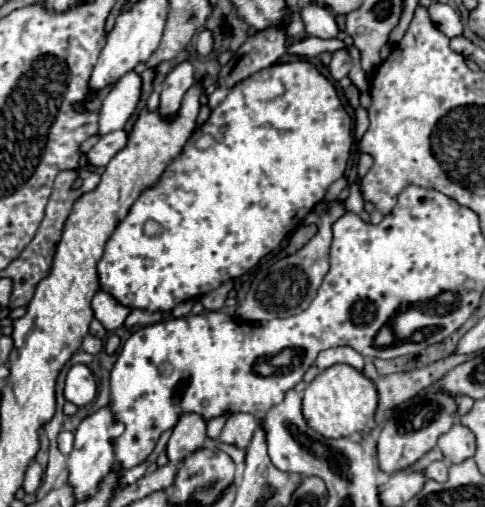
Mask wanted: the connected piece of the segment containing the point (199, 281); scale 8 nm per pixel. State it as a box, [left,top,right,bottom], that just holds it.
[97,60,355,312]

